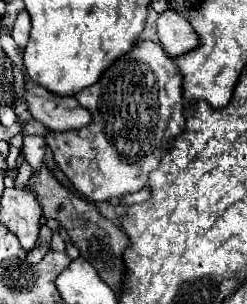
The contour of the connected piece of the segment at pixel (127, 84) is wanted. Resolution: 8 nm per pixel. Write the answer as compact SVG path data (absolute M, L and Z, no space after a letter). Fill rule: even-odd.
M150 40L138 42L128 54L116 60L116 64L112 64L112 68L108 68L94 86L80 90L76 98L82 106L86 106L92 112L92 122L72 132L48 132L44 140L52 148L58 168L74 184L76 192L80 192L86 200L92 202L122 198L144 188L148 184L150 170L160 166L160 160L166 154L168 144L184 132L186 116L182 102L180 70L176 68L174 60L162 50L162 46Z

